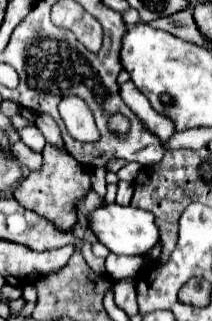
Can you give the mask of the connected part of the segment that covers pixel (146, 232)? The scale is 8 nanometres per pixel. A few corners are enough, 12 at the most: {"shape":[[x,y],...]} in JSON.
{"shape":[[102,205],[90,227],[116,255],[160,243],[150,211]]}

